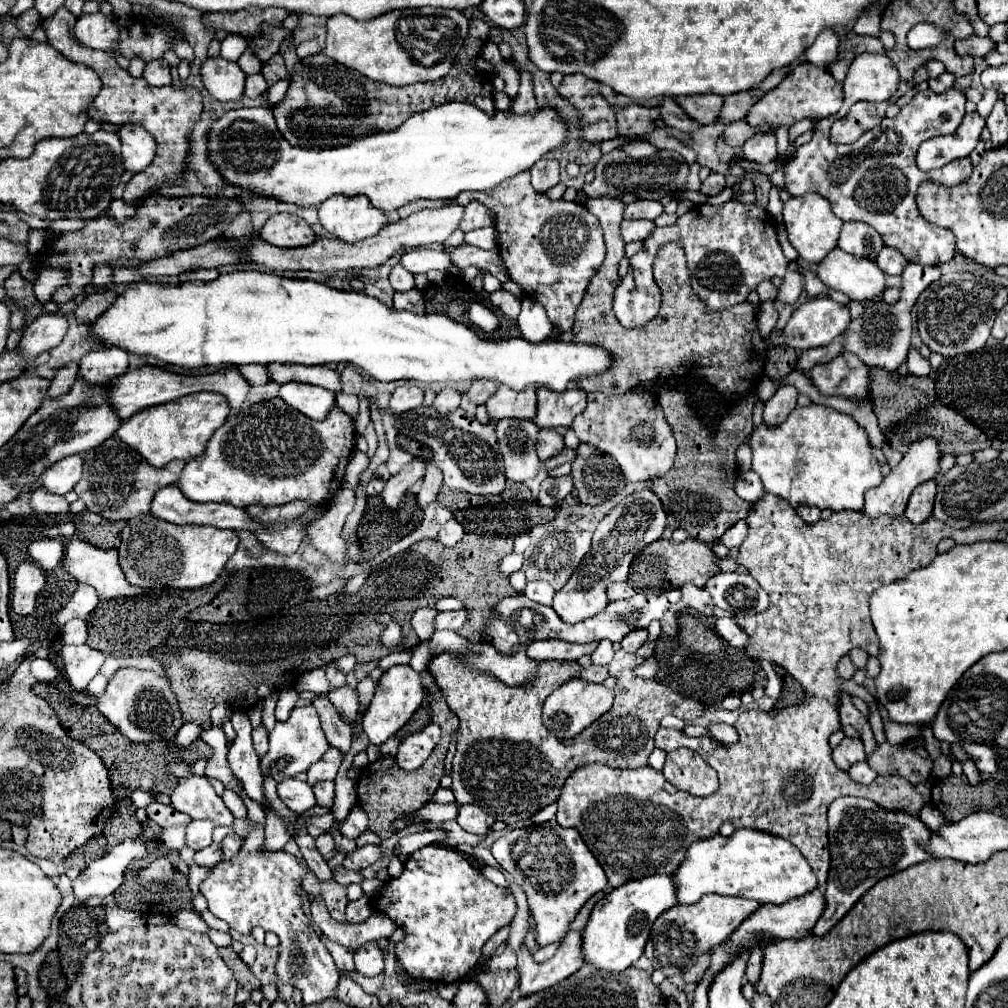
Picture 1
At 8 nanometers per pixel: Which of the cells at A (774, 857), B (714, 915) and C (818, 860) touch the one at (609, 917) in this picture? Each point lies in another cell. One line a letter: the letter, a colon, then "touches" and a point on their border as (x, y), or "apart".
A: touches (674, 889)
B: touches (652, 926)
C: touches (641, 878)

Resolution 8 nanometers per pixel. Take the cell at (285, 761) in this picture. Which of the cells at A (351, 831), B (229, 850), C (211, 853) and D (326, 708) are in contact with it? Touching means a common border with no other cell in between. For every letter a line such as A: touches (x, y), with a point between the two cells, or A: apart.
A: apart
B: apart
C: apart
D: touches (321, 724)

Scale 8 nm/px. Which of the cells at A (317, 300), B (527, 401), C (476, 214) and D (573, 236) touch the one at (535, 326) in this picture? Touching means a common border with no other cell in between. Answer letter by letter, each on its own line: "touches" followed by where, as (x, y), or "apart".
A: touches (533, 341)
B: apart
C: apart
D: touches (542, 307)

